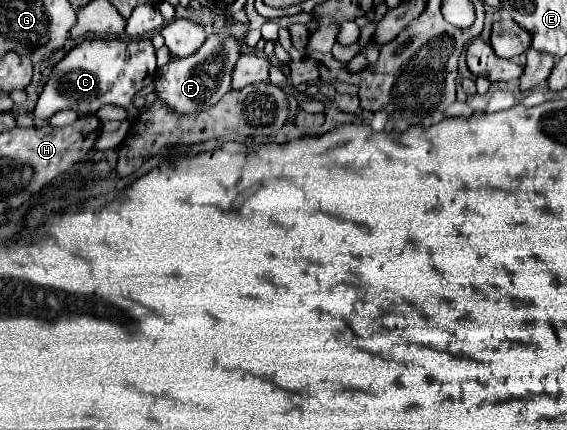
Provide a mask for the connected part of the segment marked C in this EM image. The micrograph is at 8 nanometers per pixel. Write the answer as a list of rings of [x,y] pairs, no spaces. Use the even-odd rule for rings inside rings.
[[[83,39],[75,45],[53,69],[37,99],[35,117],[49,119],[57,111],[71,109],[75,113],[97,113],[101,105],[117,105],[129,113],[129,119],[137,117],[133,105],[135,93],[149,85],[157,77],[155,47],[149,39],[143,41],[119,41],[119,39]]]

